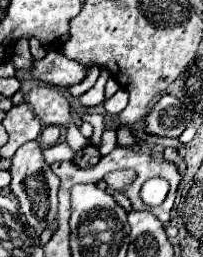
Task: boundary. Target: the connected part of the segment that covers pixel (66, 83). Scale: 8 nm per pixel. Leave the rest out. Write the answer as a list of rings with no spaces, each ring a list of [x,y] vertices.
[[[47,51],[43,59],[35,59],[31,67],[31,75],[43,83],[57,87],[71,87],[85,77],[87,69],[79,63],[65,59],[59,51]]]

